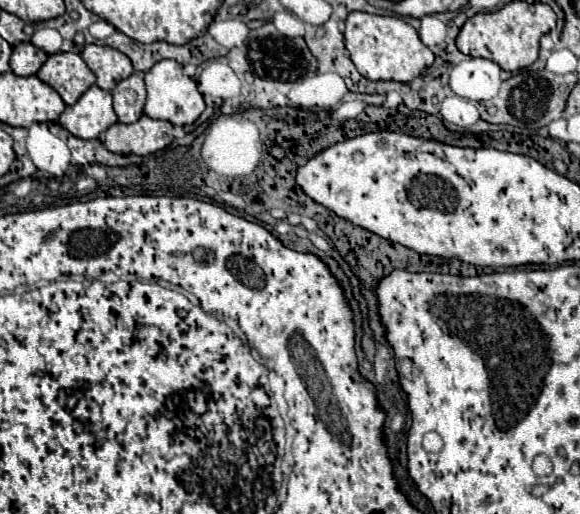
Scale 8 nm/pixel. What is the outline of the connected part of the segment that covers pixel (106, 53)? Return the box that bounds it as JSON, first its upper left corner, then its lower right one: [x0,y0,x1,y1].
[81,44,133,90]

